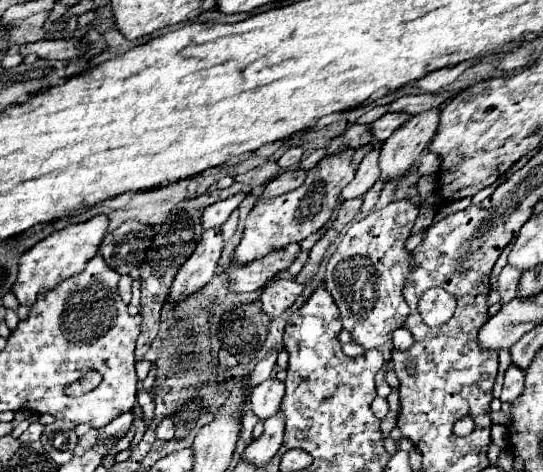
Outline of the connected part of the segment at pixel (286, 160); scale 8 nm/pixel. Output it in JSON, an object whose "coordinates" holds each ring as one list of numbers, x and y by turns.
{"coordinates":[[294,147,294,149,288,149,280,159,278,159,278,165,282,167,282,169,296,169,296,165,300,163,300,159,302,159,302,149,300,147]]}

